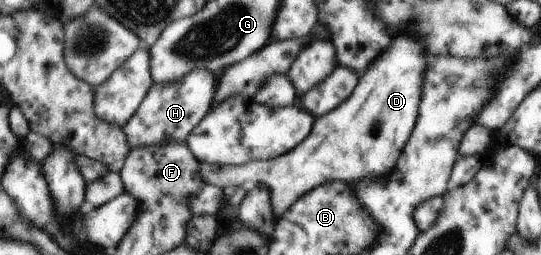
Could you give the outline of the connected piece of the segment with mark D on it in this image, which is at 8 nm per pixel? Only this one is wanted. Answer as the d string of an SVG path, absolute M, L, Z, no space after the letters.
M395 38L395 40L391 42L391 52L389 52L389 48L387 48L387 52L383 52L383 54L381 54L381 56L379 56L371 66L369 66L369 70L367 70L367 72L363 72L363 74L359 76L359 84L357 84L357 88L353 90L353 96L349 96L349 100L347 100L347 102L343 102L337 110L333 110L333 112L329 112L329 114L325 114L325 116L321 116L321 118L317 118L317 120L315 120L315 124L313 124L311 134L309 134L309 136L307 136L307 138L305 138L297 148L293 148L291 152L287 152L287 154L283 154L283 156L279 156L279 158L275 158L275 160L249 162L249 164L243 164L243 166L219 166L219 164L215 163L200 162L199 172L201 172L204 182L206 184L219 186L219 188L229 188L227 192L230 192L231 188L249 188L249 186L253 186L253 184L257 184L257 182L263 182L263 184L267 184L267 186L269 186L269 190L271 190L273 216L275 216L275 218L281 218L281 216L291 208L291 204L293 204L293 202L297 202L303 194L307 194L309 190L313 190L313 188L315 188L315 186L319 186L319 184L333 182L333 180L341 180L341 182L349 182L349 184L351 184L351 182L361 182L361 180L382 180L385 176L389 176L389 174L393 172L395 162L397 162L397 158L401 156L401 152L403 152L403 148L405 148L405 144L407 144L409 136L411 136L413 126L415 126L417 108L419 108L419 102L421 102L421 82L423 82L423 72L425 72L425 58L423 58L423 56L425 56L425 54L423 54L423 46L421 46L421 44L417 44L413 38Z

